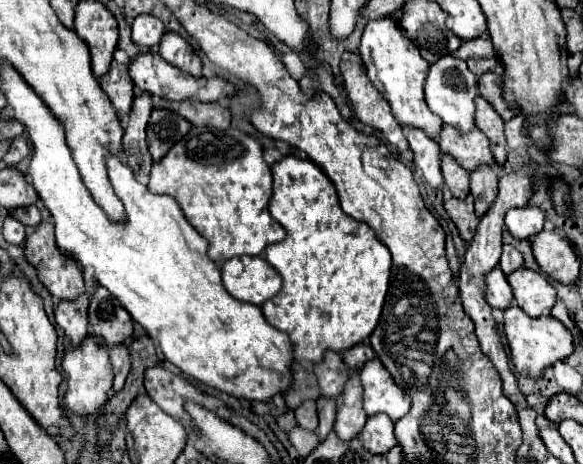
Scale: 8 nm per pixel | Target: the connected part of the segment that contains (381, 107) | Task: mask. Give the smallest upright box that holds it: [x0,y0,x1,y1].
[341,53,409,151]

